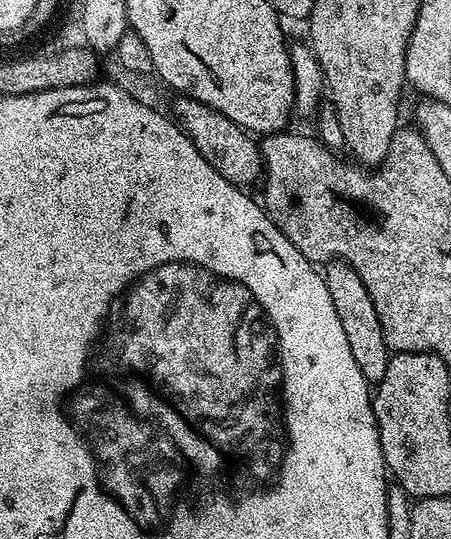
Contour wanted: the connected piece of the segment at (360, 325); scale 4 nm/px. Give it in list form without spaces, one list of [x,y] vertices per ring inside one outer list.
[[[330,260],[324,263],[323,277],[327,284],[327,293],[331,295],[331,304],[342,321],[343,332],[346,333],[347,344],[350,345],[356,366],[363,372],[367,382],[380,382],[389,363],[389,349],[383,340],[382,326],[379,324],[379,316],[376,315],[371,296],[367,288],[363,288],[363,280],[359,280],[359,272],[355,272],[349,262]]]

